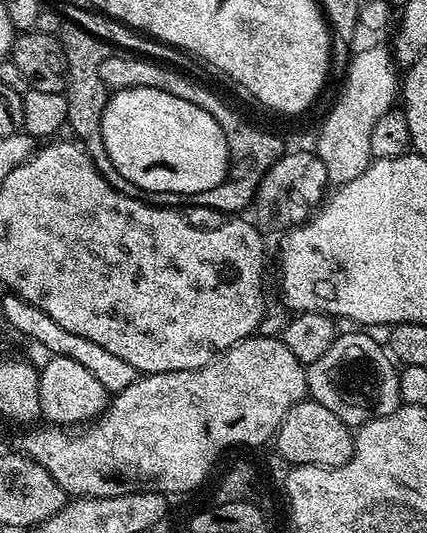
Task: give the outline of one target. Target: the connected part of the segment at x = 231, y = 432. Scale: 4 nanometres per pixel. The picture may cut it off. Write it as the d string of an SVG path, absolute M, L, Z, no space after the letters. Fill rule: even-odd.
M278 335L247 336L231 348L226 348L215 359L200 368L140 375L131 386L126 386L125 390L114 393L101 415L94 423L82 430L68 430L63 426L55 426L55 444L59 444L59 448L43 448L43 452L47 452L47 456L51 455L51 460L47 460L47 469L49 474L53 474L55 481L65 490L67 489L67 480L87 480L87 476L75 476L75 472L91 472L91 476L95 476L95 472L143 472L143 476L155 476L155 480L159 480L159 484L167 484L167 488L188 488L187 484L195 484L196 480L203 476L204 469L211 463L215 452L219 452L219 449L225 444L236 441L240 446L246 446L246 444L263 444L266 440L268 443L278 432L279 423L285 418L285 414L289 414L292 406L304 400L307 395L307 368L294 356L293 351L289 350L289 346L284 344Z

